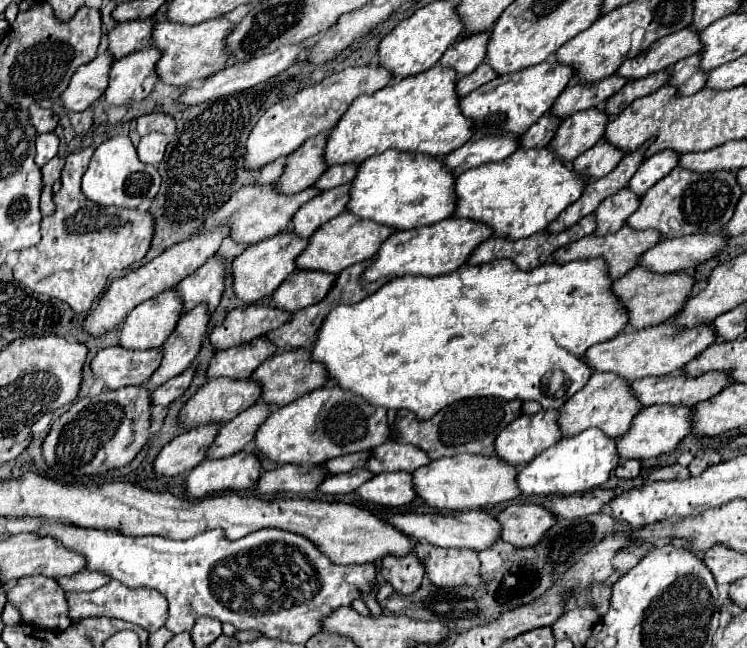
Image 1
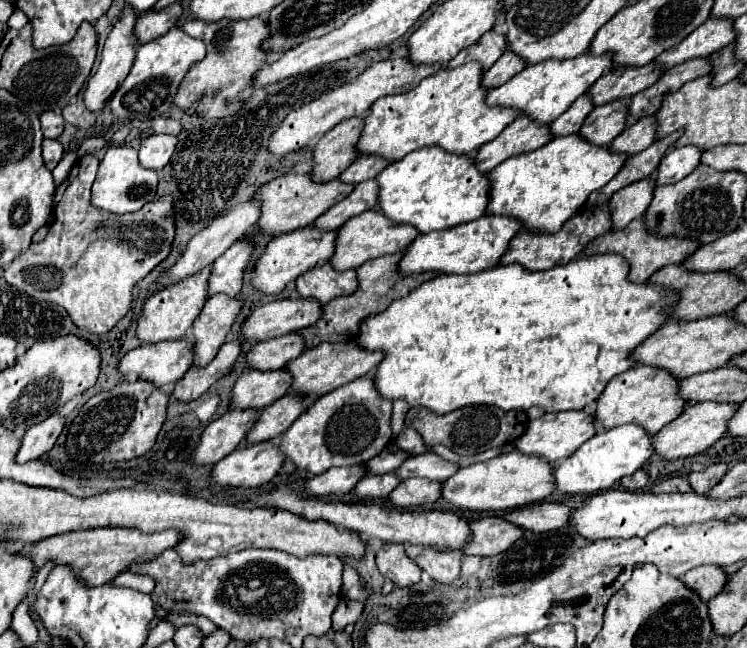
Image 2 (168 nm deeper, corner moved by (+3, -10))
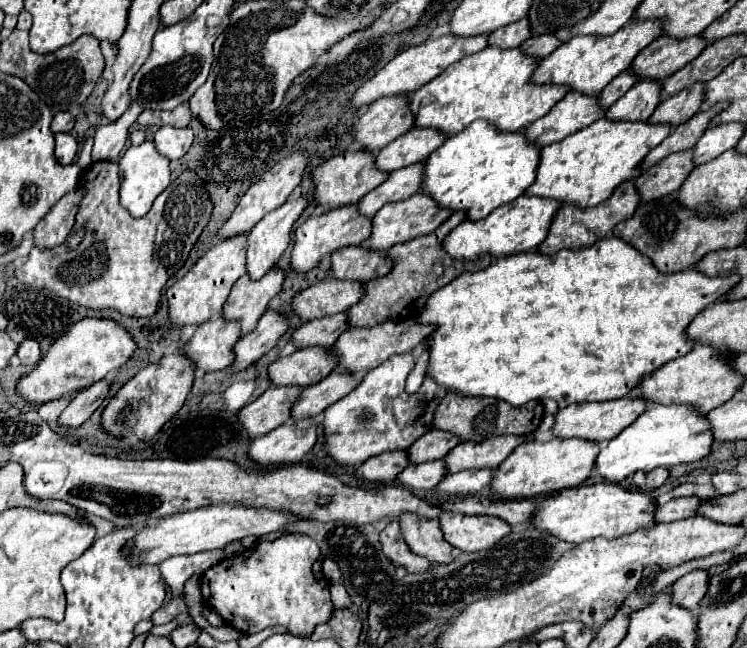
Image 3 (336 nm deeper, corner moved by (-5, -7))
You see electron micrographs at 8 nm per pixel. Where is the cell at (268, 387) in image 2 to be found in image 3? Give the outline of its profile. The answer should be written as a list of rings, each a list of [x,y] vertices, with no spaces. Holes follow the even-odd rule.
[[[300,349],[290,357],[280,357],[268,367],[270,385],[298,385],[308,387],[324,379],[332,371],[328,349]]]

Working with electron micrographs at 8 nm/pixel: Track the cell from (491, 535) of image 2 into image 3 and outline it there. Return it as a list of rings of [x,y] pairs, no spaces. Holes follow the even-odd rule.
[[[444,511],[444,519],[440,519],[440,527],[442,527],[448,543],[452,543],[452,547],[456,547],[460,551],[486,551],[510,533],[510,525],[498,517],[464,515],[464,513],[448,513],[448,511]]]

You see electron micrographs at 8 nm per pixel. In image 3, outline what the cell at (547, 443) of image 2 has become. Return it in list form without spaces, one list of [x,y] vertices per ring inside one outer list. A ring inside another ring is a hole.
[[[622,397],[614,401],[600,401],[600,403],[574,403],[556,413],[552,433],[560,439],[584,439],[594,443],[604,443],[616,437],[624,427],[628,427],[642,411],[646,409],[646,403],[638,397]]]

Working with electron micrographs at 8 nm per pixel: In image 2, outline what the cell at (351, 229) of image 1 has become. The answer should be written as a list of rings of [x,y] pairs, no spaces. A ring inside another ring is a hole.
[[[366,210],[354,218],[350,218],[338,232],[338,240],[336,240],[336,254],[332,256],[332,266],[336,270],[350,270],[350,268],[358,268],[360,264],[372,260],[372,258],[380,258],[386,254],[396,254],[402,252],[420,232],[412,230],[412,226],[392,226],[392,222],[388,222],[384,218],[384,214],[376,214],[374,210]]]

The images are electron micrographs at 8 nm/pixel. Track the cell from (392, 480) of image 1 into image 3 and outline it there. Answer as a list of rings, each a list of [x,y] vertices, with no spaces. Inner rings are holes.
[[[468,469],[442,477],[436,489],[448,495],[474,495],[488,487],[488,479],[492,479],[492,469]]]

